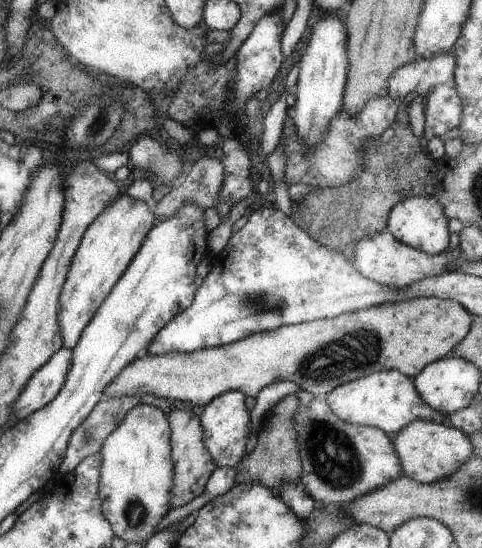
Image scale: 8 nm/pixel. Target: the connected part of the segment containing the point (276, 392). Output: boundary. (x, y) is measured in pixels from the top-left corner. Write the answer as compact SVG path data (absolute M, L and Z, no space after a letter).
M279 381L268 384L260 390L259 396L256 396L256 406L252 410L252 430L261 426L263 417L274 408L280 400L289 395L295 395L300 391L298 384L291 381Z

